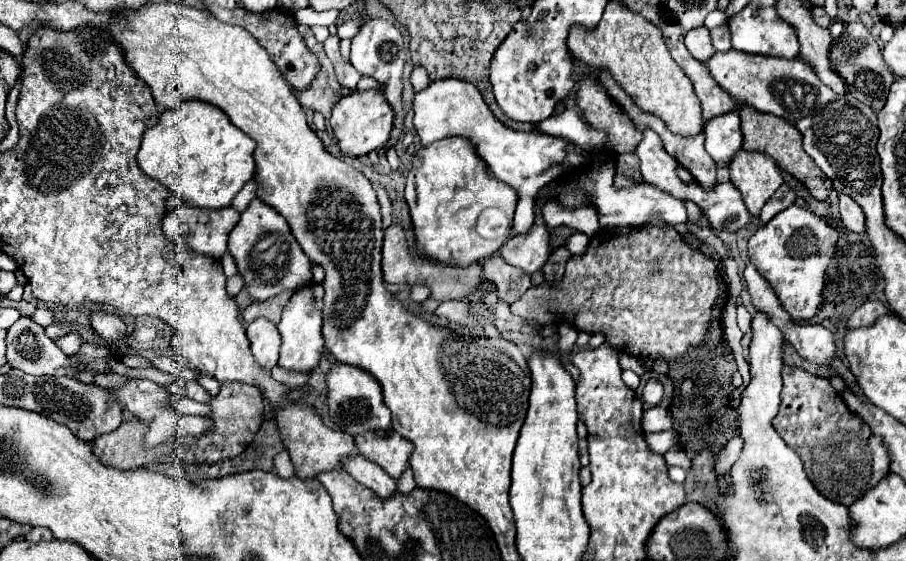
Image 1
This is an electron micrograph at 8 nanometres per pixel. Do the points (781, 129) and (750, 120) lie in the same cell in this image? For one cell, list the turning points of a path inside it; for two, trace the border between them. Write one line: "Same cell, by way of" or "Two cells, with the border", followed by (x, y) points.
Same cell, by way of (776, 121)

